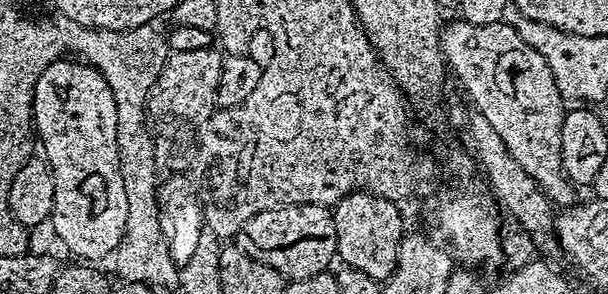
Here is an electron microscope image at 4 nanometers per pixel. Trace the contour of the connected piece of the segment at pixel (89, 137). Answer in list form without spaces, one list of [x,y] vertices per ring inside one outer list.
[[[61,58],[54,63],[48,65],[34,87],[34,104],[33,104],[33,130],[38,131],[38,135],[42,138],[42,143],[46,146],[46,159],[50,162],[49,174],[52,176],[54,184],[54,202],[53,210],[48,220],[49,226],[54,226],[54,231],[58,234],[58,239],[71,251],[74,255],[79,255],[79,260],[94,261],[90,259],[98,259],[101,255],[106,255],[114,247],[114,242],[119,241],[120,236],[126,230],[126,194],[124,193],[124,181],[122,180],[122,170],[118,164],[118,145],[117,145],[117,105],[115,104],[113,93],[109,89],[109,85],[96,68],[91,67],[89,63],[83,61],[71,61],[69,58]]]

